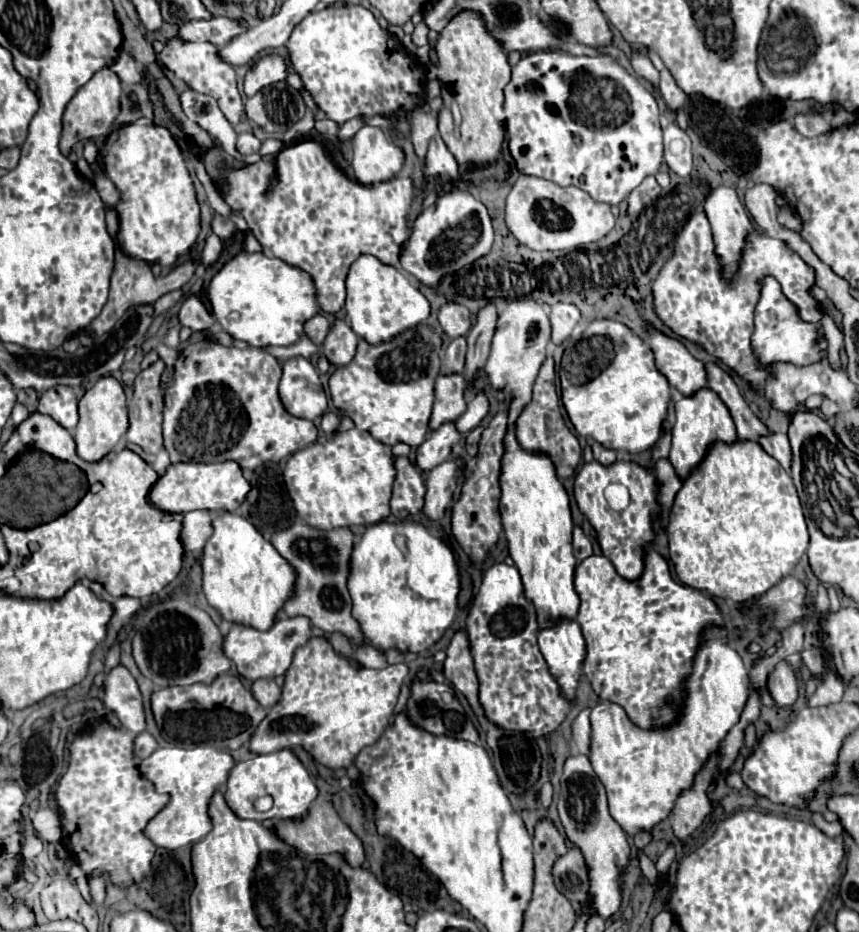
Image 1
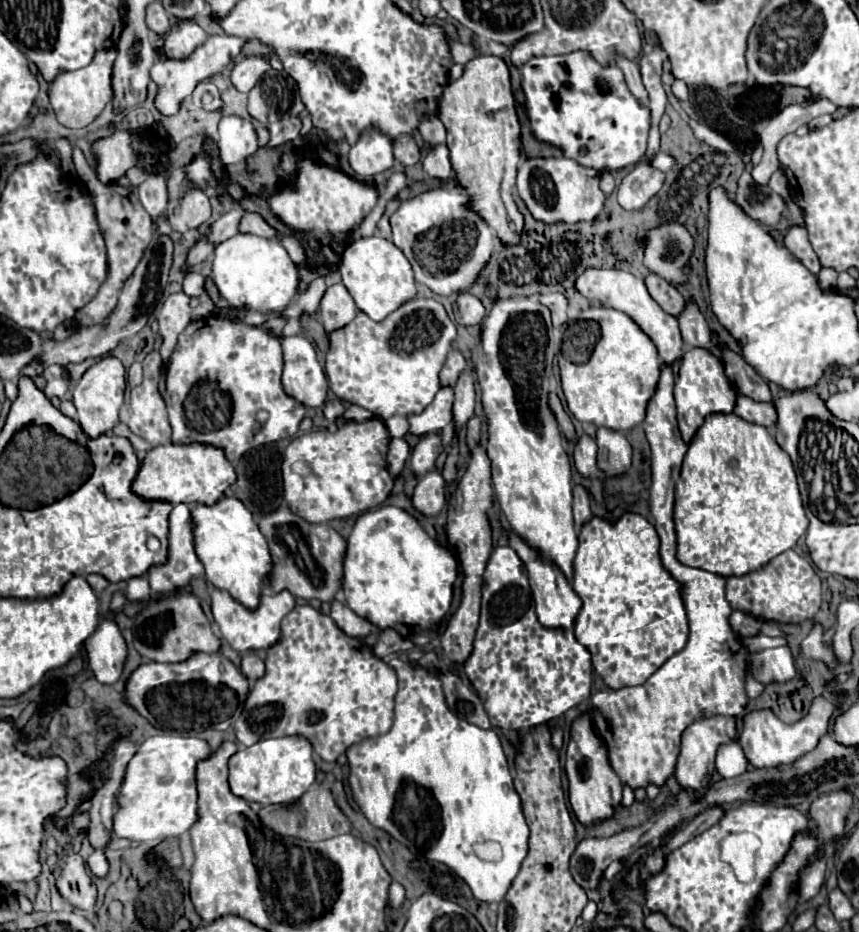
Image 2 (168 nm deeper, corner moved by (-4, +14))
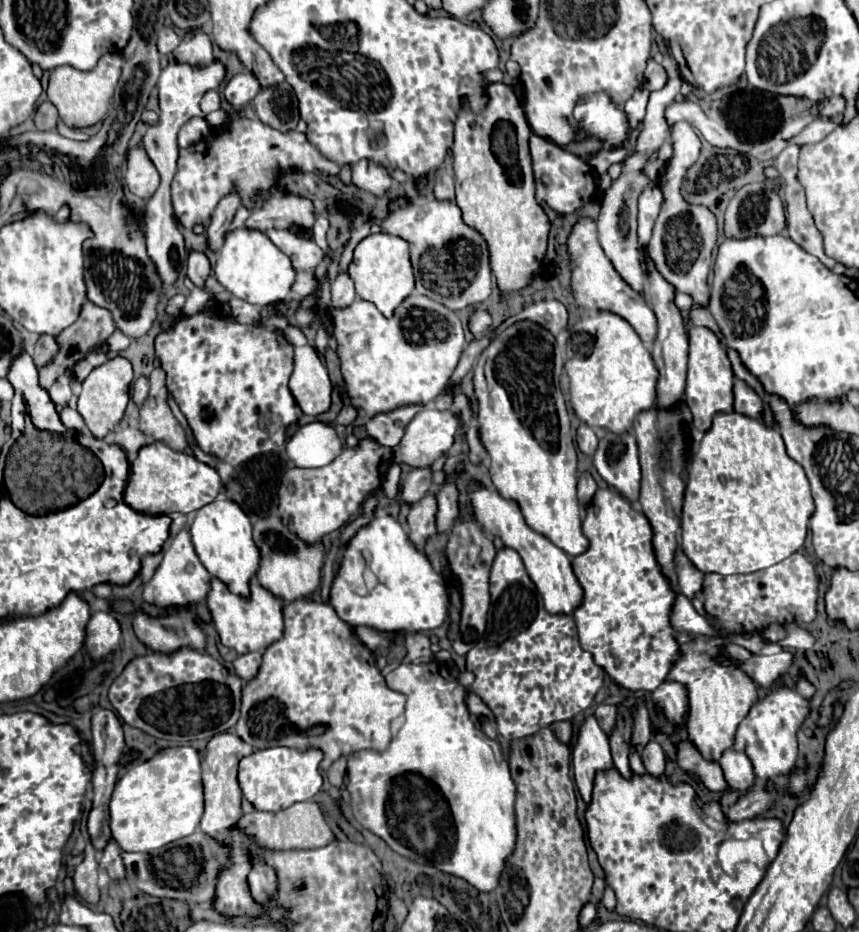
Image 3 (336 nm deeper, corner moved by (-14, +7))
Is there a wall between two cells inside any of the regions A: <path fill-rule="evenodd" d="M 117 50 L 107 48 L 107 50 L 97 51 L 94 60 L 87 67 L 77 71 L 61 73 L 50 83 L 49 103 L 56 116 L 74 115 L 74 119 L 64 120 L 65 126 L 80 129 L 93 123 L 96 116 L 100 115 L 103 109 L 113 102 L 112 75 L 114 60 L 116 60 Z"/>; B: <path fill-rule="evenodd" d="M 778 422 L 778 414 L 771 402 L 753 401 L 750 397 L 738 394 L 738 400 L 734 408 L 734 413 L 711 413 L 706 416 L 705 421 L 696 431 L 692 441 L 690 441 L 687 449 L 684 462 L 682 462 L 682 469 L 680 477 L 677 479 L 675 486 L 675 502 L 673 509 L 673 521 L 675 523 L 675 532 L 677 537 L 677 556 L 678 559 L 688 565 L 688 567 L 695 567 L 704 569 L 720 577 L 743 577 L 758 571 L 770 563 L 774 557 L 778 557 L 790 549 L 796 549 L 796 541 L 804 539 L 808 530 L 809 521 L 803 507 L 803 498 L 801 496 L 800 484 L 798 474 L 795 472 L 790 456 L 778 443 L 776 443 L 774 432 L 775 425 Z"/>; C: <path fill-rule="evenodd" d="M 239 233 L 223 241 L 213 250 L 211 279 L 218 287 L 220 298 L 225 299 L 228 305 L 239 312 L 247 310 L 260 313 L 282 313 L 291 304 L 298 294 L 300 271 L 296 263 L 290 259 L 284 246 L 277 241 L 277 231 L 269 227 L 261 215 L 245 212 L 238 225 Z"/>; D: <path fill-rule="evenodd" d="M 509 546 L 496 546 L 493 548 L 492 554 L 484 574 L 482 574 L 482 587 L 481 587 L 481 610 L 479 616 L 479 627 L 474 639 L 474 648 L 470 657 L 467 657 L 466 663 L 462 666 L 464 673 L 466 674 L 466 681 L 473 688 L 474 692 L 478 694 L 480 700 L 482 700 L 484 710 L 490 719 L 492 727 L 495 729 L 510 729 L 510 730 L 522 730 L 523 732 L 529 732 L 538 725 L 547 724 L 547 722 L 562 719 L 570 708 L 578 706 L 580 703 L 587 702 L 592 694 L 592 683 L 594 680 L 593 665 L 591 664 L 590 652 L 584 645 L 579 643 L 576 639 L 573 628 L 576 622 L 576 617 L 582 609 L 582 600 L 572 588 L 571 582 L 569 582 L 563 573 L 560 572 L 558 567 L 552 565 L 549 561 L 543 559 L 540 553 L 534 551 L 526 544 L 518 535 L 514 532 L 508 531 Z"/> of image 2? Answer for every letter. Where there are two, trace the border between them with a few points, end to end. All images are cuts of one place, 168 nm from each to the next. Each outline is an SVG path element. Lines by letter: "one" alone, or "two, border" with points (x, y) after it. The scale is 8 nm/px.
A: one
B: two, border (733, 413), (749, 422), (761, 424), (773, 433)
C: two, border (239, 233), (258, 234), (276, 240)
D: two, border (508, 546), (517, 554), (525, 566), (537, 619), (547, 628), (572, 629)

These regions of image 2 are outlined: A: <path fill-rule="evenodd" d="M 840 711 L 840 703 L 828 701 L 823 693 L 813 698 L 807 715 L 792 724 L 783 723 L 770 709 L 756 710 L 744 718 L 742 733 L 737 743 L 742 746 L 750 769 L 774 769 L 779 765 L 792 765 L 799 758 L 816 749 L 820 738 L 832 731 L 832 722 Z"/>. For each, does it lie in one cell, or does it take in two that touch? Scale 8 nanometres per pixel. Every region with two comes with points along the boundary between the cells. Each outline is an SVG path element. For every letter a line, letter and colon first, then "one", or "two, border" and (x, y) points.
A: one

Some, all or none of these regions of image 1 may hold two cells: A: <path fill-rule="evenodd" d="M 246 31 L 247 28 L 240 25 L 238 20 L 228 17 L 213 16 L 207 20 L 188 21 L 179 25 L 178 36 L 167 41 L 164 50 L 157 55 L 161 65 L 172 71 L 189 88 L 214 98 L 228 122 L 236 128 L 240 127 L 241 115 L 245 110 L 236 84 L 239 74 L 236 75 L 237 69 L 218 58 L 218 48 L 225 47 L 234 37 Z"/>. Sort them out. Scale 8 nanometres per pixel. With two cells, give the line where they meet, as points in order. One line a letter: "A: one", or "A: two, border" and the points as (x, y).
A: two, border (178, 37), (186, 40), (211, 42), (218, 47)

